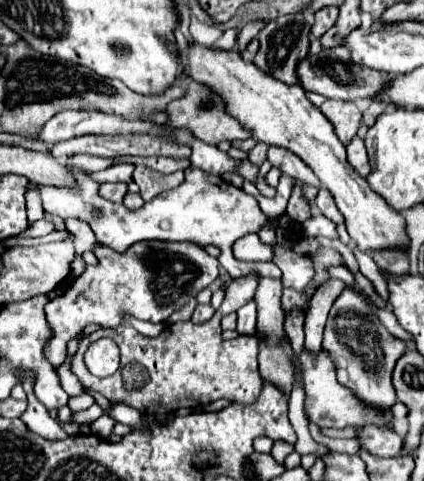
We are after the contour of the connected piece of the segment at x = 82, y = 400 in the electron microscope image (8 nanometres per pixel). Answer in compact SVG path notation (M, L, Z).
M87 393L69 399L68 405L72 412L85 410L93 405L93 397Z

